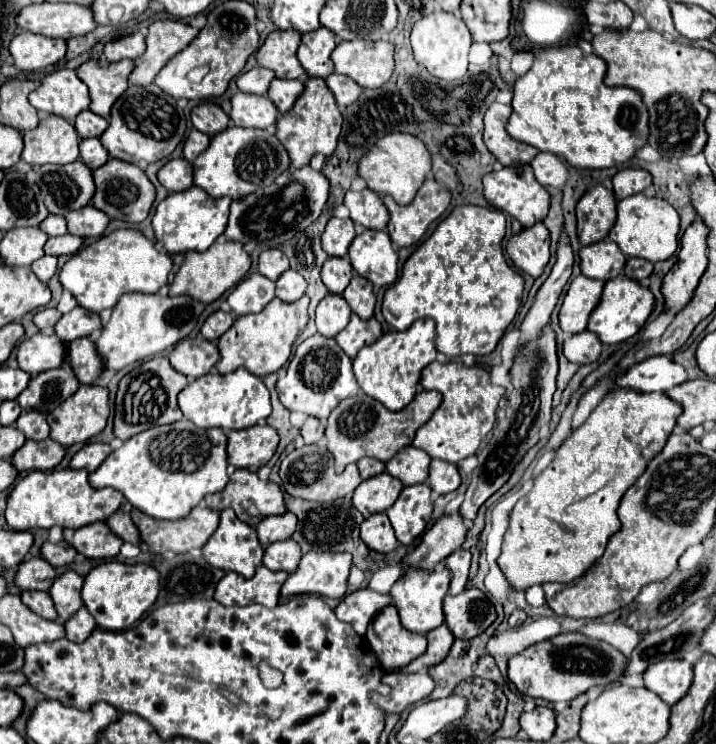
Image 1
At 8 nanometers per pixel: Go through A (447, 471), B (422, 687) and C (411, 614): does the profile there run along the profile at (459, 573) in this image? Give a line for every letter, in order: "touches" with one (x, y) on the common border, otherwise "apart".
A: apart
B: apart
C: touches (449, 577)

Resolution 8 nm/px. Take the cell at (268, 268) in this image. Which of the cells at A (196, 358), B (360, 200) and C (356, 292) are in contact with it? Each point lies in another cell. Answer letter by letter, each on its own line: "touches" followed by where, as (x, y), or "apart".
A: apart
B: apart
C: apart

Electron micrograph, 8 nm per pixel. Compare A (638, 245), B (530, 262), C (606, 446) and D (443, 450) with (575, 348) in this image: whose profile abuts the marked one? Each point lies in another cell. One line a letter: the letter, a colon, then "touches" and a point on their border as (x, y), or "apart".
A: apart
B: apart
C: apart
D: apart

